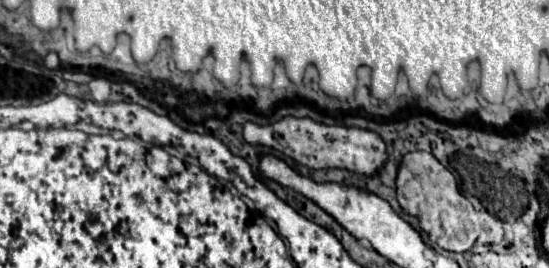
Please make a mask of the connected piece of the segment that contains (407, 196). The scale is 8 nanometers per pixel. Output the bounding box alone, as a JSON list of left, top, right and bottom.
[396,151,480,251]

